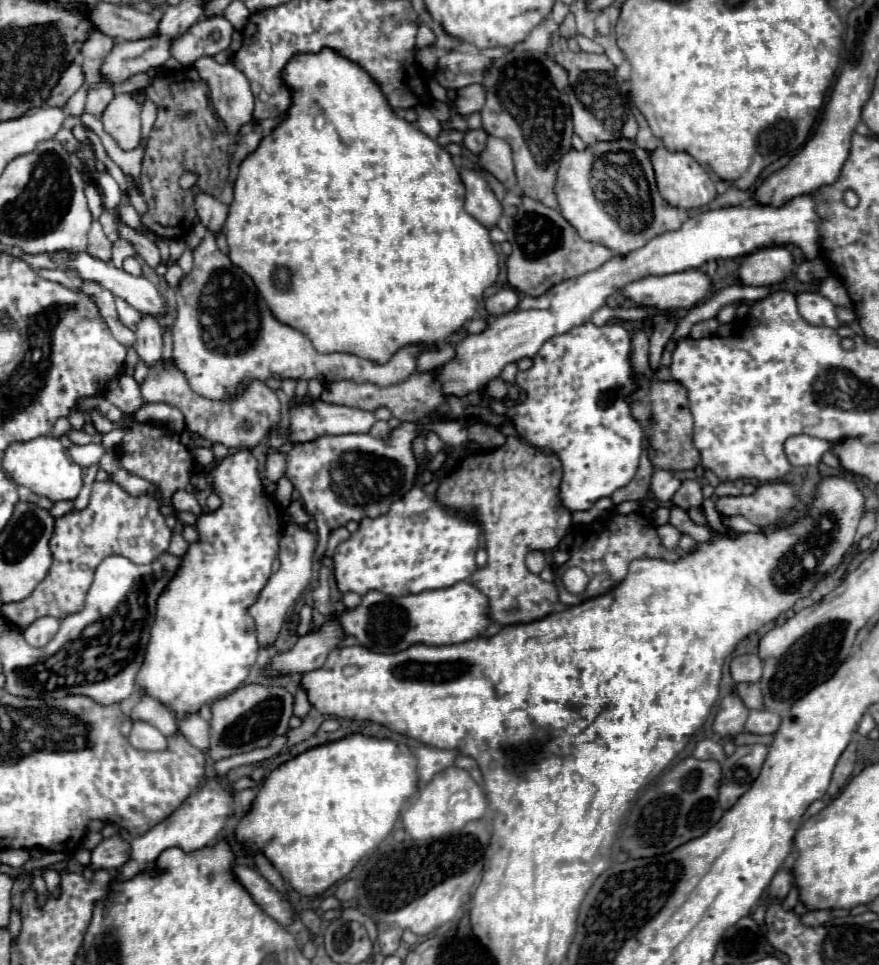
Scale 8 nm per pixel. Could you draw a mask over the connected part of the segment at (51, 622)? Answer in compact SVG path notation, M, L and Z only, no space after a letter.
M41 617L37 621L33 621L25 631L23 631L23 637L29 645L33 647L45 647L53 637L55 633L59 631L59 621L55 617Z

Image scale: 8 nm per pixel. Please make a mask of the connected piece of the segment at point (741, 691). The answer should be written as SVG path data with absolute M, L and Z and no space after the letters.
M737 683L735 689L733 689L735 695L741 697L741 701L745 703L745 707L749 709L763 709L763 695L761 695L761 689L759 685L741 685Z

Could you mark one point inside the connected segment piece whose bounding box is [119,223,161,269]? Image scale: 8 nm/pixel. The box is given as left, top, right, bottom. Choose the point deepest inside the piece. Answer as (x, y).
(146, 249)

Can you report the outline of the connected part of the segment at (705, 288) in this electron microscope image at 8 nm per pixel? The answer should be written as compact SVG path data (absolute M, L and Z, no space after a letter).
M691 269L665 277L645 277L629 283L621 293L643 307L691 309L709 295L711 287L713 283L707 273Z

